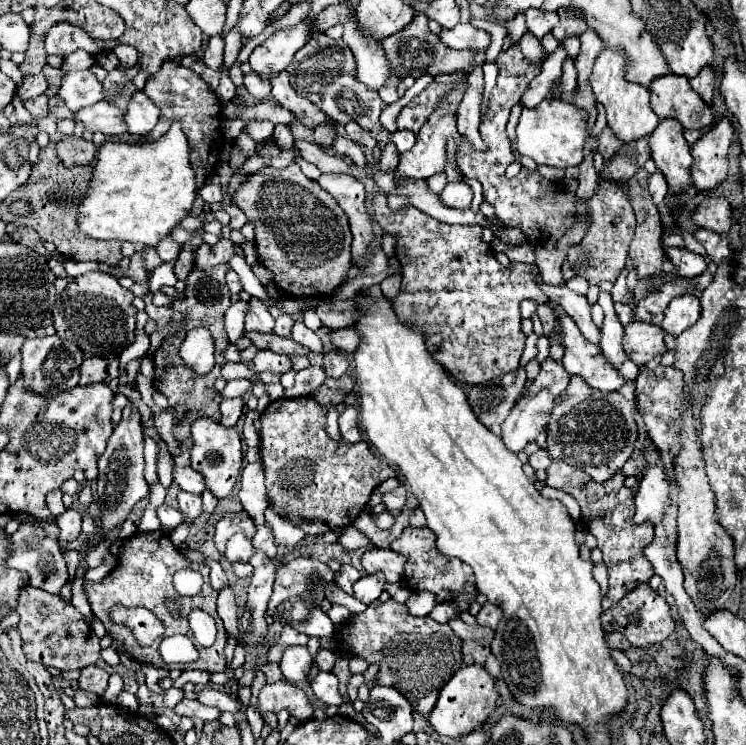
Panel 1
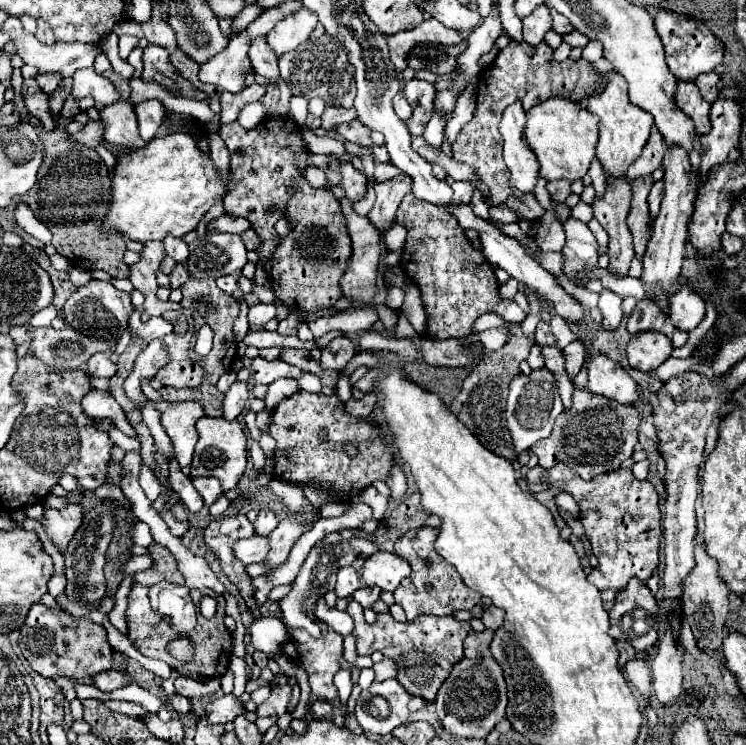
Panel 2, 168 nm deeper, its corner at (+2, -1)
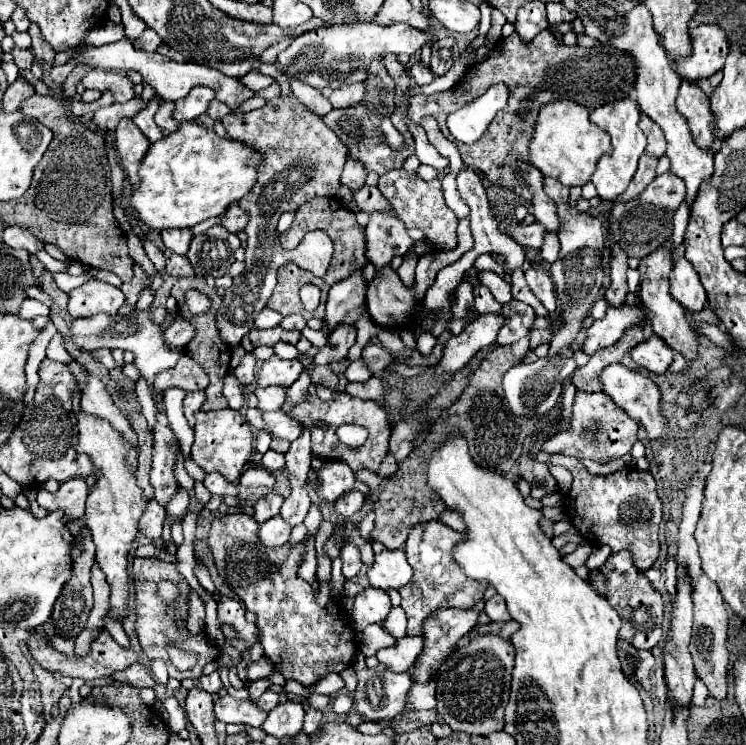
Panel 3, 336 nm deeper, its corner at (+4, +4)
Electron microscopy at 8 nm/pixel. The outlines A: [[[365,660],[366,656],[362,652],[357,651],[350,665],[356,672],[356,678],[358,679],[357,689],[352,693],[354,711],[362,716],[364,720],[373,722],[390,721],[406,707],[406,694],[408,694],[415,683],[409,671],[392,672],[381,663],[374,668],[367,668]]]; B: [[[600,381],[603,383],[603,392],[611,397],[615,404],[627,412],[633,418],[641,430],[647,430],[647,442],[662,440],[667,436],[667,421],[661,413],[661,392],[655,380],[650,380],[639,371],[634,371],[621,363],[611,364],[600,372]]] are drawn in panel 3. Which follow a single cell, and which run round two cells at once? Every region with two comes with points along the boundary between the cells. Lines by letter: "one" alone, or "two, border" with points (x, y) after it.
A: one
B: one

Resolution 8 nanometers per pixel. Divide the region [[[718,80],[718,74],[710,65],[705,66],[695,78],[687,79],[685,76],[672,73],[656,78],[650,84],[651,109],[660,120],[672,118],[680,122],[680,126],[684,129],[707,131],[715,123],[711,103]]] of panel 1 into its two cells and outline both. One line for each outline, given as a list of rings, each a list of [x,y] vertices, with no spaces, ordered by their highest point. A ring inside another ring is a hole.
[[[708,65],[705,66],[695,78],[690,78],[689,83],[693,90],[701,96],[703,101],[711,104],[718,80],[718,74],[712,66]]]
[[[666,74],[650,84],[650,105],[660,120],[666,118],[680,122],[684,129],[704,132],[714,125],[714,110],[693,90],[689,79]]]

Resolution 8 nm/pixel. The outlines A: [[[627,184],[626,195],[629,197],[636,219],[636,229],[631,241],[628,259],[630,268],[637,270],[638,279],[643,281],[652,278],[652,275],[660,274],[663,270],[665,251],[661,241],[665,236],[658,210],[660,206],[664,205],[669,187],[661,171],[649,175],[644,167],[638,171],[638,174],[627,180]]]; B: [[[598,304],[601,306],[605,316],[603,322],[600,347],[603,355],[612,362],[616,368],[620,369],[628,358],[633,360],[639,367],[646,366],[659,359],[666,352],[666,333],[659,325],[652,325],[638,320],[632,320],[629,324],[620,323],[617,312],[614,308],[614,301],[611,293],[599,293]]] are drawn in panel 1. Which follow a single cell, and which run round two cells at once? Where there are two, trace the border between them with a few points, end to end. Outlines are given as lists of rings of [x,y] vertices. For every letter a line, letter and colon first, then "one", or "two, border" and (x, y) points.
A: two, border (649, 175), (647, 178), (647, 191), (651, 199), (659, 206)
B: two, border (624, 325), (621, 342), (622, 348), (628, 357)

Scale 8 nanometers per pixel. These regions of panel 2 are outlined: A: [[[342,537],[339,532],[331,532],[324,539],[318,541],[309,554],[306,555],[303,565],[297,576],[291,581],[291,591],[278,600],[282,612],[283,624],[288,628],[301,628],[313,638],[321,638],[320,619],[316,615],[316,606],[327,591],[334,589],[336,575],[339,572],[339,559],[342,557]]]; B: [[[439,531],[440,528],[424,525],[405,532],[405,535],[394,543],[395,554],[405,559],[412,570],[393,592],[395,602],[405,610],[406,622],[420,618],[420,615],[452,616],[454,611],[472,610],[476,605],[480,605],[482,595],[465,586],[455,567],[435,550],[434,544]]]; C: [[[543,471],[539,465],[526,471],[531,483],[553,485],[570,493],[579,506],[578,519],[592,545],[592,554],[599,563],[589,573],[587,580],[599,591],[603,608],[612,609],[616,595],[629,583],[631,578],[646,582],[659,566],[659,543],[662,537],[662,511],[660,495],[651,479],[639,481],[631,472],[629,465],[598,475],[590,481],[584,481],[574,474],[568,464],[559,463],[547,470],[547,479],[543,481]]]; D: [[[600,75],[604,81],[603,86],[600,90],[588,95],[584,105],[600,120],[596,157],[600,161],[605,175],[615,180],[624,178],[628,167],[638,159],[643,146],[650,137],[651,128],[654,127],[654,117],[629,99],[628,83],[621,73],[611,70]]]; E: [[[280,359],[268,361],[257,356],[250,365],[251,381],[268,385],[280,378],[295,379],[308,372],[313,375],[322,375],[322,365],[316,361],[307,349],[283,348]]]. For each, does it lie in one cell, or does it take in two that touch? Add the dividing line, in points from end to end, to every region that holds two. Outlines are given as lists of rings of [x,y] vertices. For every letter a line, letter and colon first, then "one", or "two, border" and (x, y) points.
A: one
B: one
C: one
D: one
E: two, border (280, 357), (291, 364), (302, 371)

